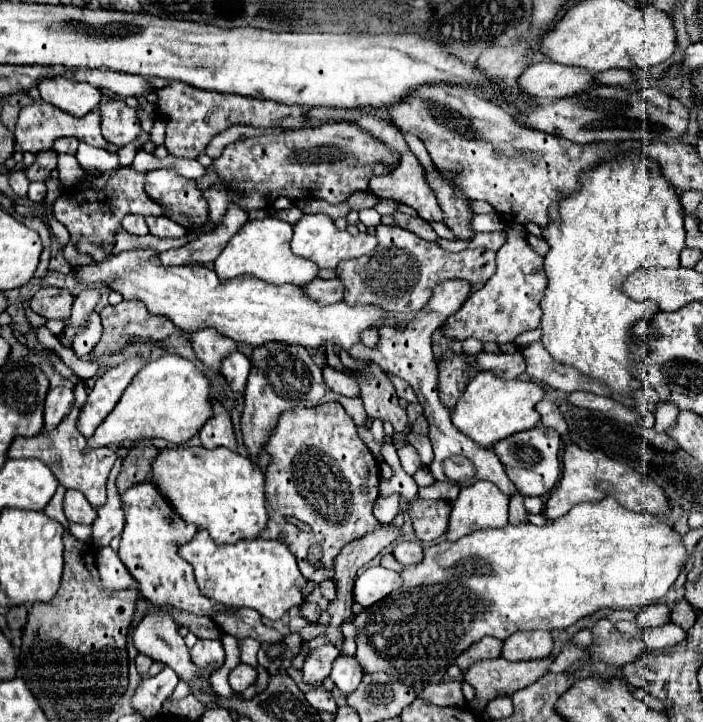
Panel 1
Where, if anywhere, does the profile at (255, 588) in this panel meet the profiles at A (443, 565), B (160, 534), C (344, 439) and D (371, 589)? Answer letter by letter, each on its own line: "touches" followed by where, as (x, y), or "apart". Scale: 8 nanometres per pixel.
A: apart
B: touches (194, 574)
C: touches (289, 550)
D: apart

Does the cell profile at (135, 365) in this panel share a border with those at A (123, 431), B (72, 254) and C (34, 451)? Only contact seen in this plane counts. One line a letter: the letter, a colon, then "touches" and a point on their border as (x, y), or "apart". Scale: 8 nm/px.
A: touches (116, 402)
B: apart
C: touches (77, 427)

